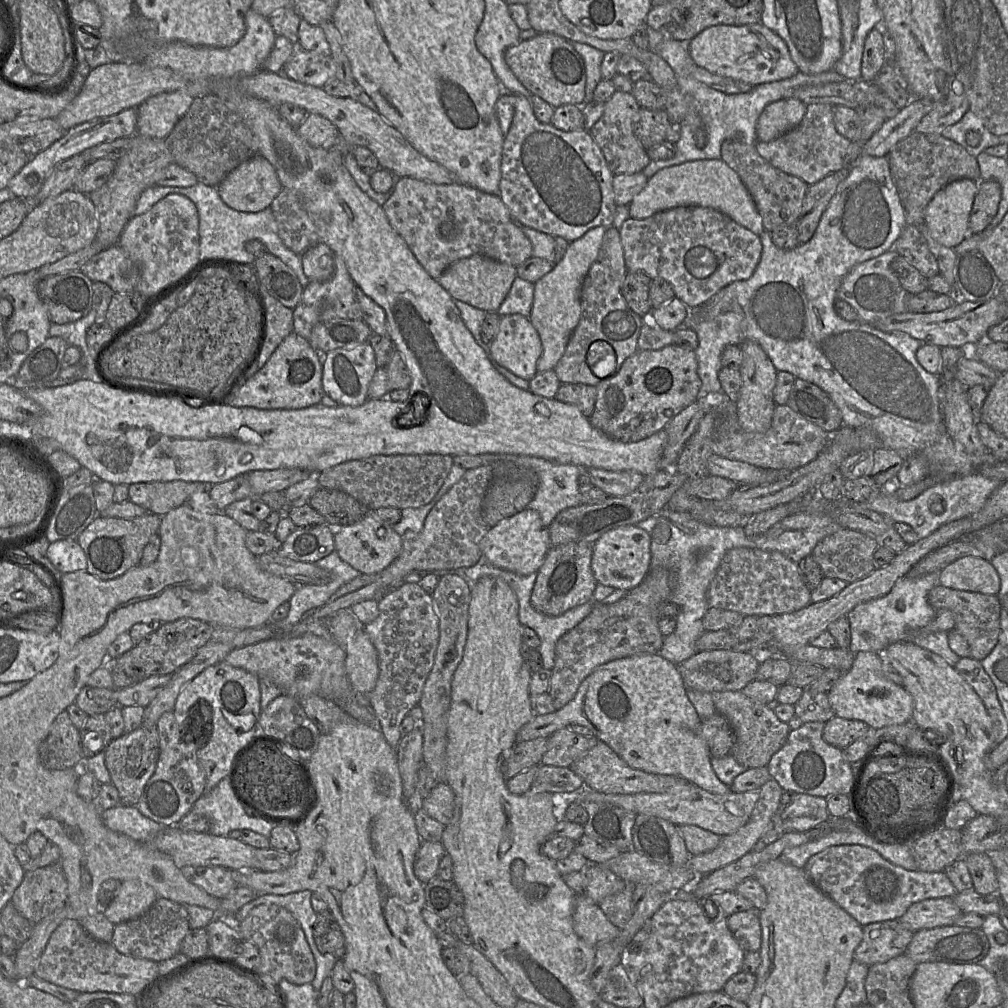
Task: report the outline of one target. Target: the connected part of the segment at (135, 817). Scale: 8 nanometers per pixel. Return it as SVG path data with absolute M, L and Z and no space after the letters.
M133 806L102 809L101 816L109 829L125 834L139 842L150 841L167 827L147 818Z

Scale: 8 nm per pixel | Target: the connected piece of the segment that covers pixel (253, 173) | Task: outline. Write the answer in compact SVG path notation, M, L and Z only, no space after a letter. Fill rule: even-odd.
M259 154L237 166L217 186L226 205L248 213L270 207L282 189L274 167Z

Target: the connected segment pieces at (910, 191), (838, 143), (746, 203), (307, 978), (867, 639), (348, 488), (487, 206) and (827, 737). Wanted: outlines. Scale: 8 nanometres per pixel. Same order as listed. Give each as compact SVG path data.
M913 132L899 141L887 155L890 170L905 208L907 225L925 224L925 210L934 195L949 183L960 179L980 181L976 157L961 145L940 134Z
M808 104L799 125L770 142L756 141L754 146L759 155L772 166L800 178L810 186L830 173L846 170L851 143L835 128L833 106Z
M722 159L693 160L660 169L648 179L643 190L629 203L628 209L630 217L645 219L680 206L716 209L758 236L765 230L762 218L745 185Z
M260 905L236 928L242 938L256 945L261 963L257 968L260 977L275 990L281 990L281 980L296 985L312 983L316 973L316 963L300 923L287 909L278 905Z
M938 574L921 577L907 575L899 579L888 594L853 608L847 615L851 630L849 650L853 654L860 651L879 652L895 642L909 641L939 655L948 665L954 667L960 657L949 647L947 632L916 637L918 631L926 627L936 615L936 610L928 602L928 594L936 584Z
M376 455L347 461L315 475L320 487L341 490L361 502L370 512L381 507L417 508L430 503L444 484L453 465L451 455Z
M399 176L393 184L390 197L382 208L392 227L404 239L416 259L434 279L438 279L454 262L476 254L516 268L532 256L530 240L513 223L509 209L498 194L488 194L461 183L438 185L413 177Z
M834 716L825 723L823 739L832 746L844 749L869 730L870 726L862 721Z

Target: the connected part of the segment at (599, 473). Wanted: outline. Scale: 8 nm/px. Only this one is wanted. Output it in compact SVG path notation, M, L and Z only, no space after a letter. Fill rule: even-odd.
M600 468L584 469L592 482L609 497L626 496L643 482L644 476L635 471L609 471Z

